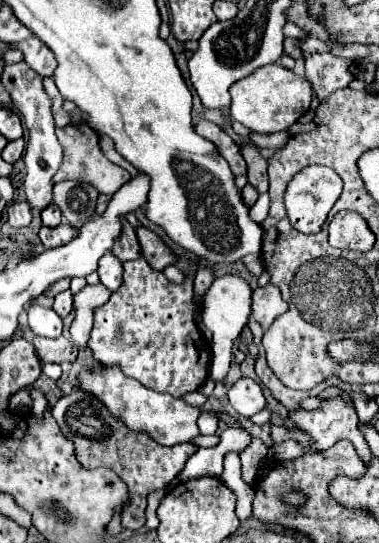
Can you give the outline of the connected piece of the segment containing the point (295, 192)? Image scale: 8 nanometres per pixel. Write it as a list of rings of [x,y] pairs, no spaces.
[[[325,166],[303,168],[293,178],[293,182],[287,186],[287,192],[285,192],[285,206],[287,206],[291,226],[305,234],[318,233],[327,214],[329,214],[329,210],[333,208],[335,200],[339,198],[341,188],[343,188],[343,182],[331,168],[325,168]]]

